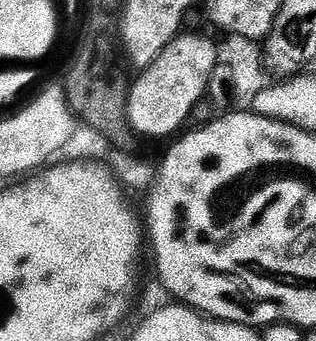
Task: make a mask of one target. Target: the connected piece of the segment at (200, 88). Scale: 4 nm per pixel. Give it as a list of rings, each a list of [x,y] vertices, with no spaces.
[[[181,32],[154,59],[154,63],[139,74],[140,78],[133,80],[128,94],[128,118],[132,128],[141,138],[168,137],[171,133],[179,134],[185,128],[184,120],[196,109],[200,100],[205,100],[210,83],[210,75],[218,64],[216,45],[208,37],[200,33]]]

